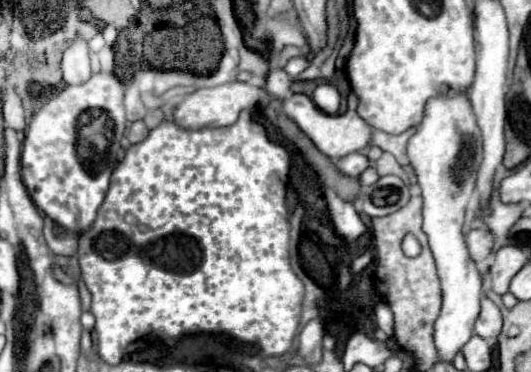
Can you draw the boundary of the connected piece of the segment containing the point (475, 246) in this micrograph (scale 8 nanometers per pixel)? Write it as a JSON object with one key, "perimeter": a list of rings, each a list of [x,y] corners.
{"perimeter":[[[472,229],[466,233],[468,251],[476,263],[484,261],[492,253],[492,243],[494,243],[494,235],[488,229]]]}

